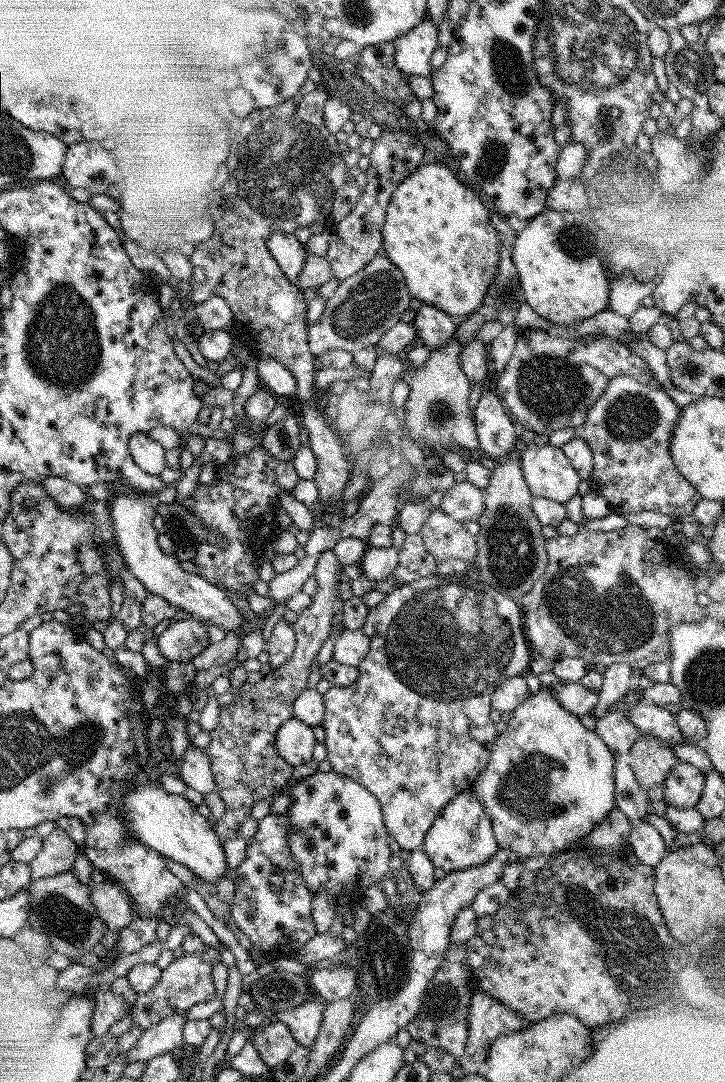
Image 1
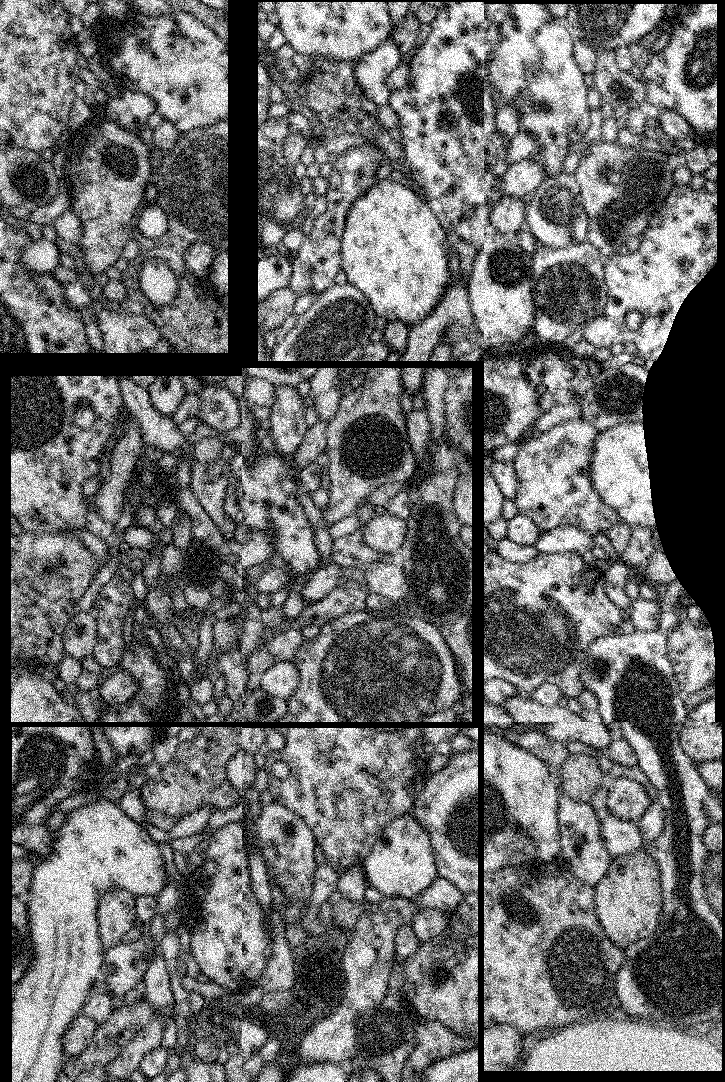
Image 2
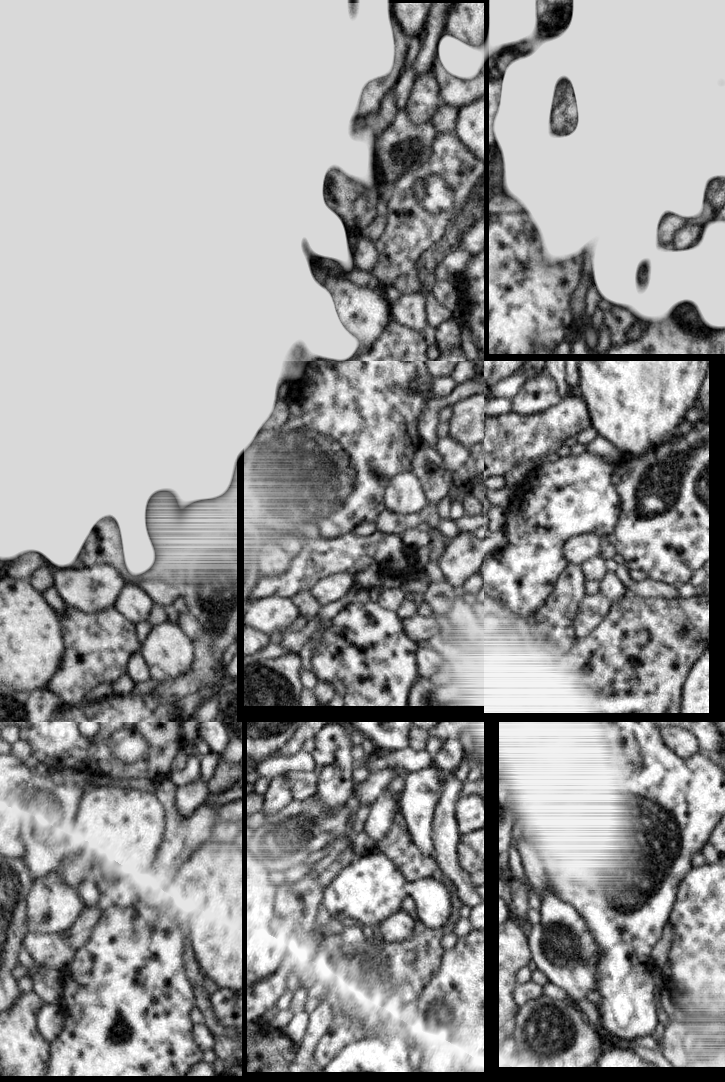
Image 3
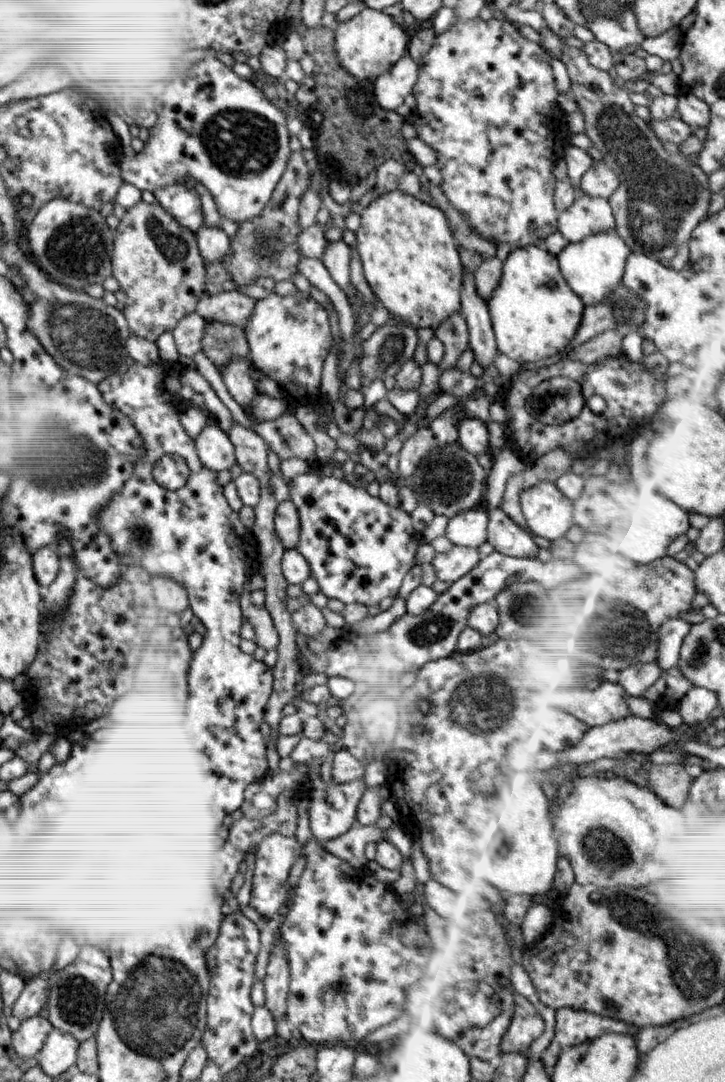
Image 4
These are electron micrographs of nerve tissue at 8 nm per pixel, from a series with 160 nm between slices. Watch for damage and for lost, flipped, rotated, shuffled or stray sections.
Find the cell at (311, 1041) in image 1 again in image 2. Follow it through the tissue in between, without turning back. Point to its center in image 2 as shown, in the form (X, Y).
(246, 1038)

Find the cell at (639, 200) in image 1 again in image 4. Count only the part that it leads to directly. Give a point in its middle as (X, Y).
(589, 216)

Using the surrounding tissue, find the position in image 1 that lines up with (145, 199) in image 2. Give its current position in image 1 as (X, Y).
(215, 179)

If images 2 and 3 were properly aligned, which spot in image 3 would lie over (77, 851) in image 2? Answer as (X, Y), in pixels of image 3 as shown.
(646, 386)

